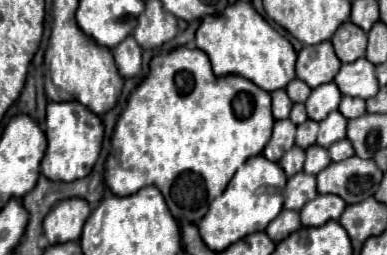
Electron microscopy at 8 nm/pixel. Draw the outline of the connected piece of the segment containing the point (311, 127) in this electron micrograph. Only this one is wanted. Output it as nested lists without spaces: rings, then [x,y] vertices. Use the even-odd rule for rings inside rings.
[[[305,120],[303,124],[297,126],[297,136],[295,136],[295,144],[301,148],[309,148],[311,144],[315,144],[317,138],[317,130],[319,124],[315,120]]]

